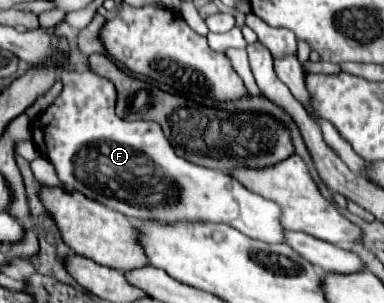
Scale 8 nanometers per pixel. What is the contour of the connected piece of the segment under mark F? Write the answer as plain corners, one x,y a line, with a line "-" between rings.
66,70
66,72
62,72
62,82
64,82
64,88
62,88
60,96
58,96
40,116
36,116
36,118
32,120
32,142
36,144
38,150
44,150
44,152
46,152
46,158
54,164
56,176
60,178
60,182
62,182
66,188
78,190
78,192
86,194
88,198
98,200
100,204
104,204
104,206
108,206
108,208
112,208
112,210
116,210
116,212
122,212
122,214
128,216
128,218
138,218
138,220
162,220
162,222
176,222
176,220
222,222
222,224
228,224
228,226
236,228
238,232
242,232
242,234
246,234
246,236
250,236
250,238
262,240
262,242
284,242
284,228
280,226
280,220
278,220
280,208
278,208
274,202
270,202
270,200
266,200
266,198
262,198
262,196
258,196
258,194
254,194
254,192
250,192
250,190
246,190
238,180
230,178
228,174
224,174
224,172
220,172
220,170
202,168
202,166
196,166
196,164
192,164
192,162
180,158
180,156
172,150
170,142
166,140
166,136
162,134
162,128
160,128
156,122
126,122
126,120
118,118
118,116
114,114
116,90
114,90
112,82
108,82
108,80
102,78
102,76
92,74
92,72
88,72
88,70
86,70
86,72
68,72
68,70

